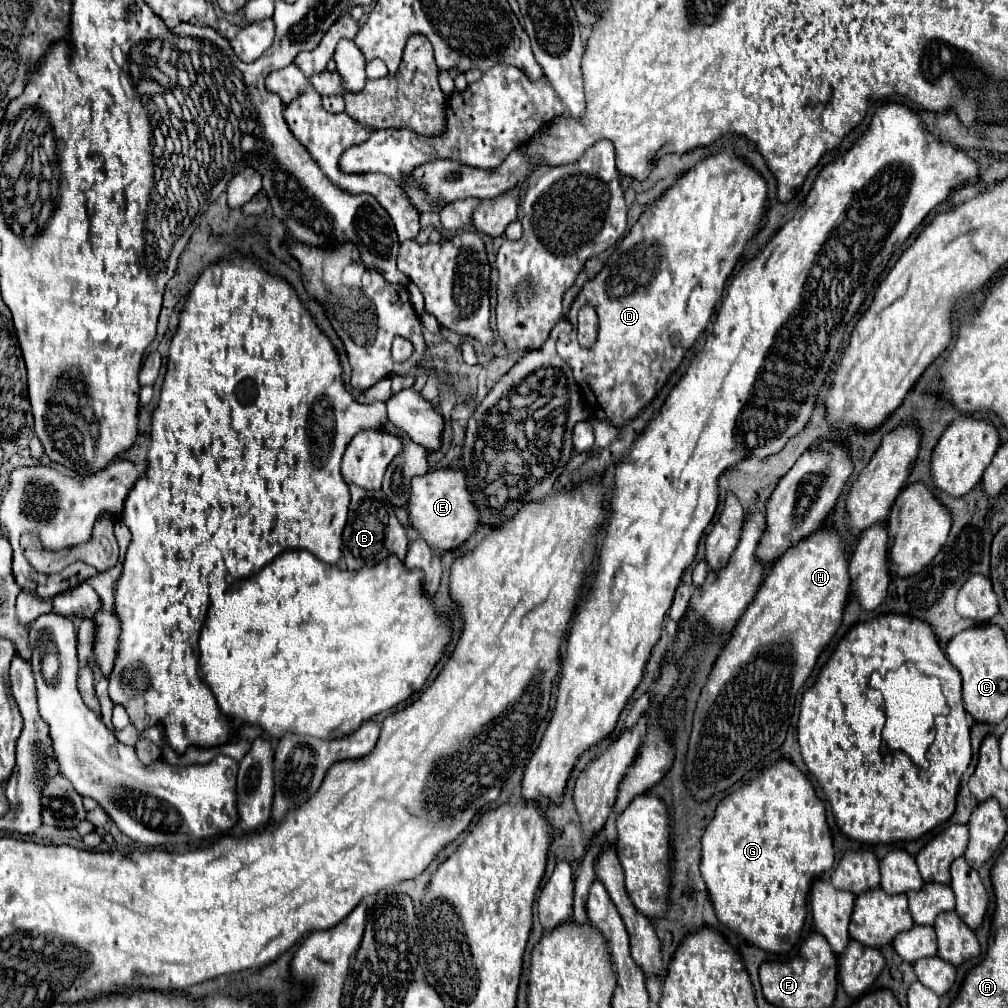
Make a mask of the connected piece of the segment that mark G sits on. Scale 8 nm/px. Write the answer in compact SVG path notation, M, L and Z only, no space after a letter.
M788 759L776 761L750 785L730 793L718 805L714 819L702 837L700 873L708 887L716 917L748 943L768 953L784 955L796 945L806 919L806 897L810 887L814 879L818 879L832 865L834 849L824 803L818 799L810 779Z

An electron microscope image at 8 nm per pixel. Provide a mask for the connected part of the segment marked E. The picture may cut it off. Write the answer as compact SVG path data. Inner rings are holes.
M444 467L444 469L428 471L422 477L414 477L408 511L416 533L422 535L426 543L434 547L434 551L442 551L442 553L466 543L474 535L480 523L480 513L468 491L464 469Z

